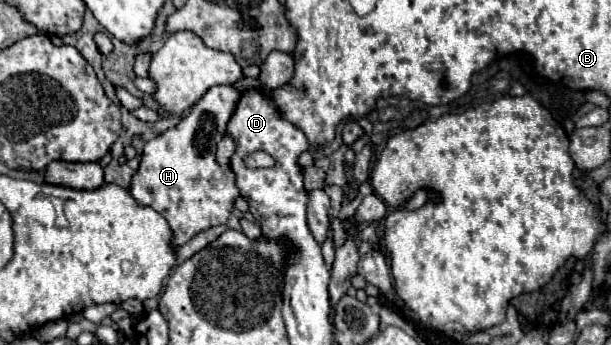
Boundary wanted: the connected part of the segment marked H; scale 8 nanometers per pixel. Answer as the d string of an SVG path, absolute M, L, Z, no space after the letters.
M231 86L209 88L207 94L203 94L203 98L189 110L189 114L183 116L183 120L175 128L171 128L171 132L163 132L161 136L149 140L143 148L139 168L131 178L129 192L139 206L151 206L169 222L169 228L173 230L171 238L173 248L181 248L193 236L197 236L207 228L225 224L233 212L233 202L239 196L239 188L235 186L235 174L231 166L221 166L217 162L215 152L217 152L217 142L221 140L239 98L241 94Z

